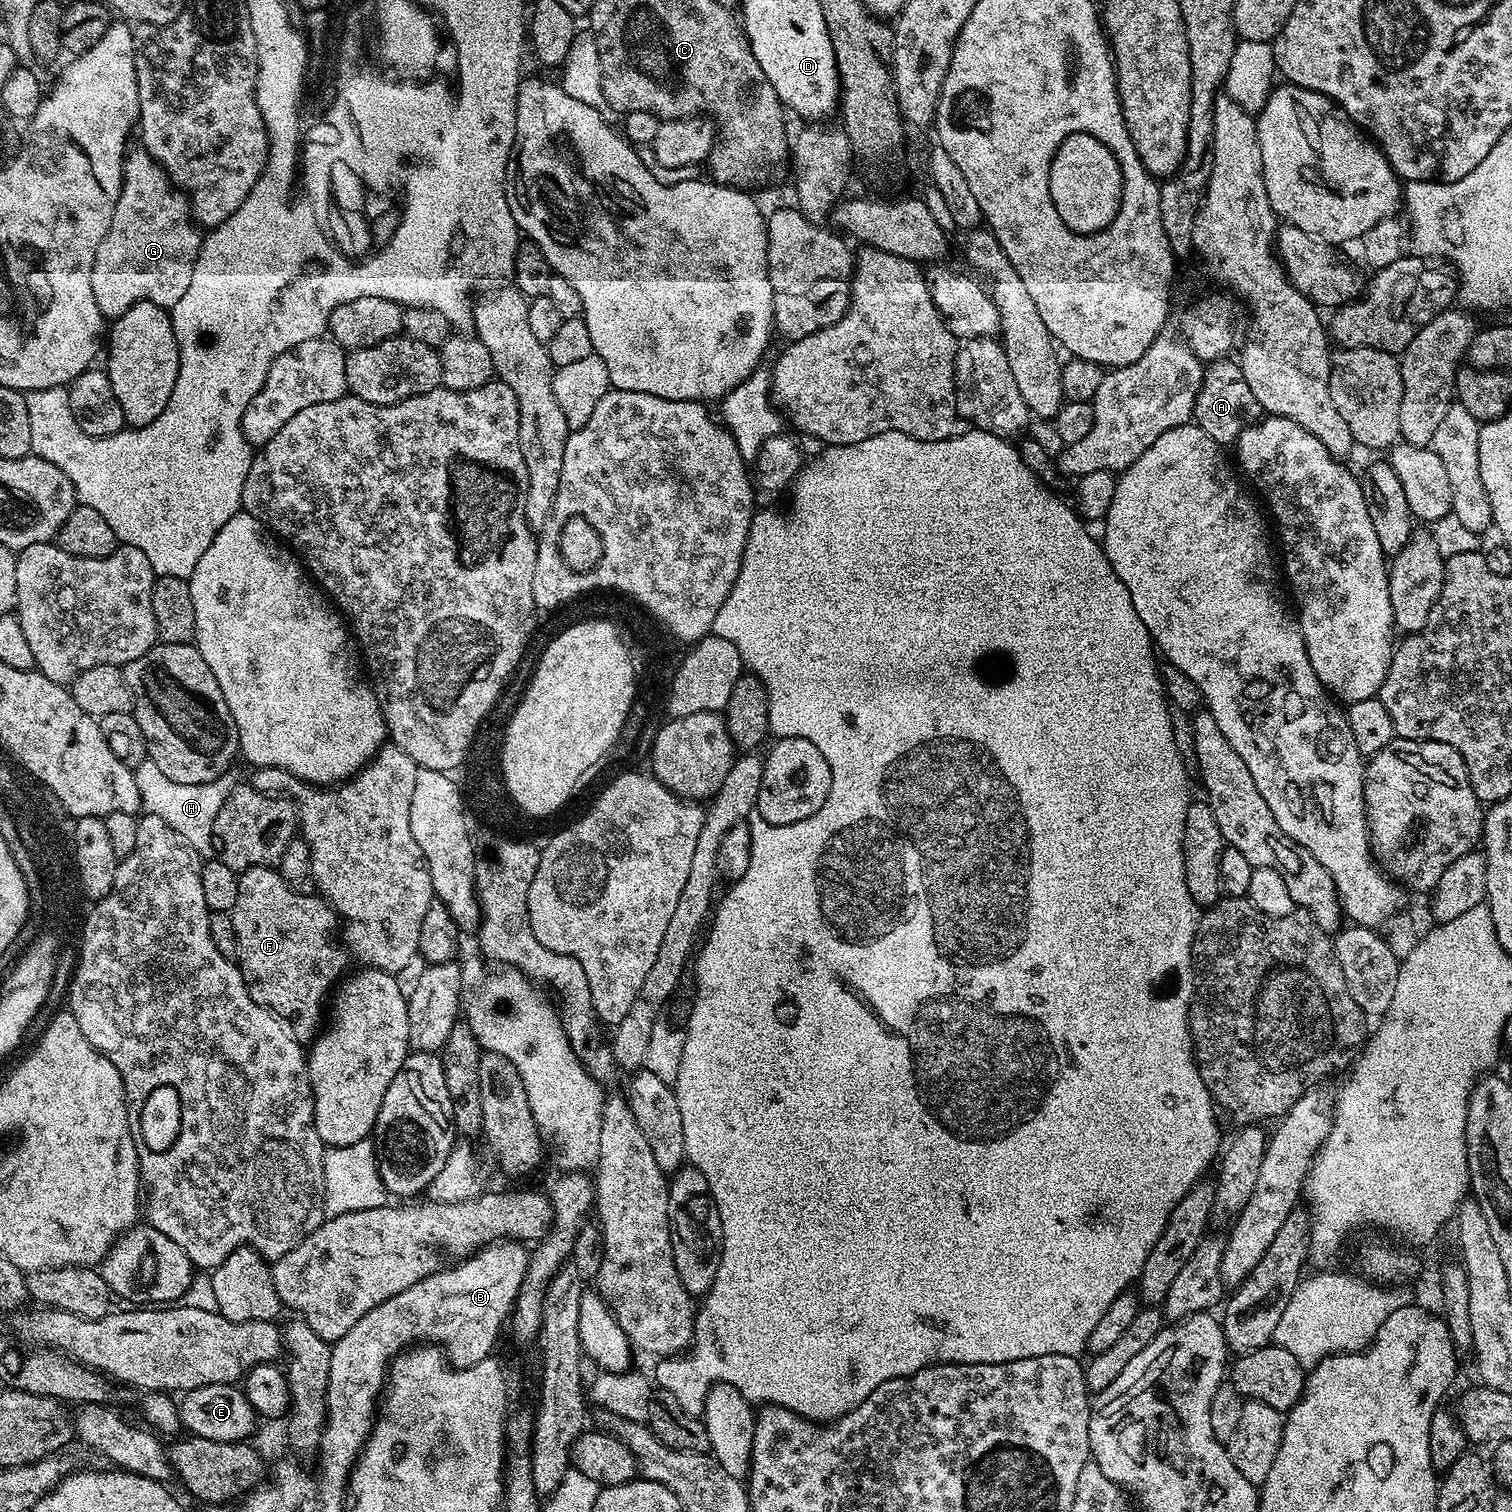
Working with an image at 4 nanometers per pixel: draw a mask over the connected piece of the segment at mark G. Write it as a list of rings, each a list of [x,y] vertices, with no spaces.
[[[139,146],[133,148],[133,152],[131,149],[124,157],[124,181],[120,186],[120,197],[110,218],[110,230],[106,230],[106,238],[98,242],[90,274],[94,302],[105,318],[126,314],[130,306],[143,300],[171,310],[178,298],[182,298],[182,294],[186,294],[190,287],[190,274],[194,270],[194,262],[202,243],[202,232],[190,215],[187,196],[168,179],[164,169],[150,153]]]

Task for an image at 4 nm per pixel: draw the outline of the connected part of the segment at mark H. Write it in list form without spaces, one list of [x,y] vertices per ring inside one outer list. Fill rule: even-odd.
[[[150,759],[144,760],[142,766],[135,768],[136,781],[138,782],[138,794],[143,811],[149,816],[162,818],[162,822],[170,822],[178,834],[189,846],[195,850],[201,858],[213,855],[212,831],[214,830],[214,818],[218,818],[218,810],[222,810],[222,802],[234,790],[238,783],[235,771],[223,772],[214,782],[202,782],[201,784],[183,784],[182,782],[170,782],[158,766]]]

